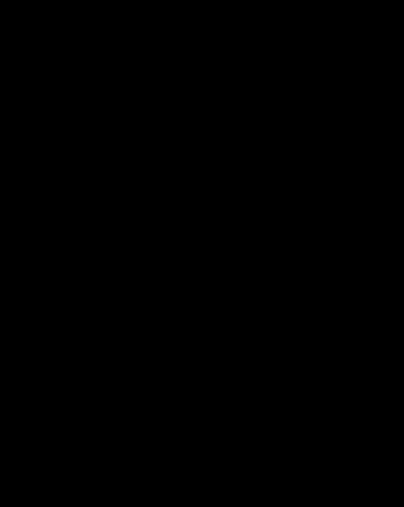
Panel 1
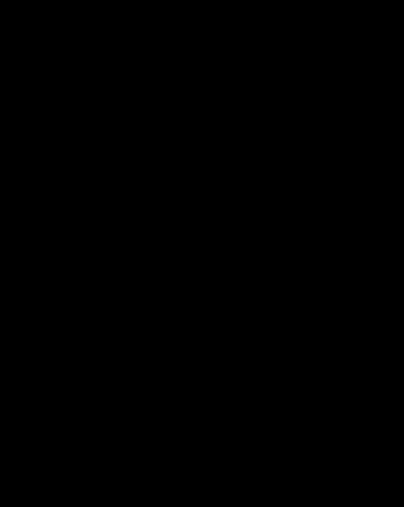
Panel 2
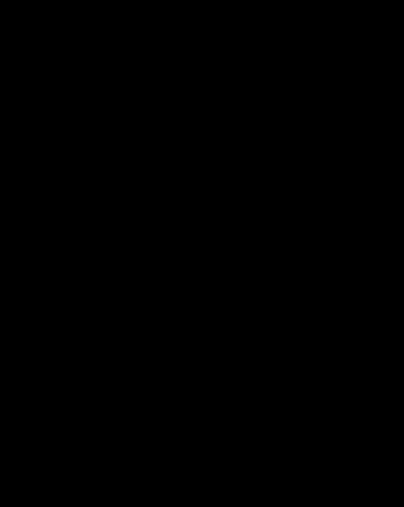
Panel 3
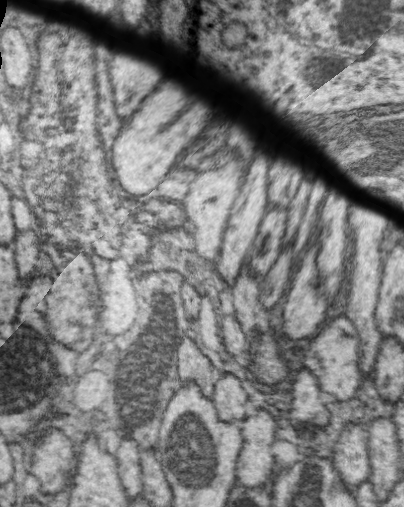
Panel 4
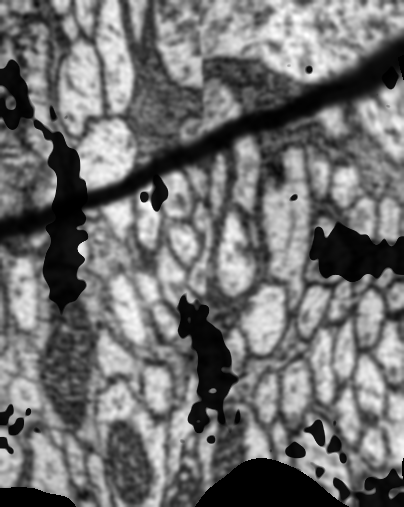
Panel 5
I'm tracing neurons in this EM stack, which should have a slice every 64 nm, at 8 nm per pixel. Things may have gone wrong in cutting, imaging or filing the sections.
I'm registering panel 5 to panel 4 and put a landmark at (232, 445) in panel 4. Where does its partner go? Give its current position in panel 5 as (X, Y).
(164, 457)

